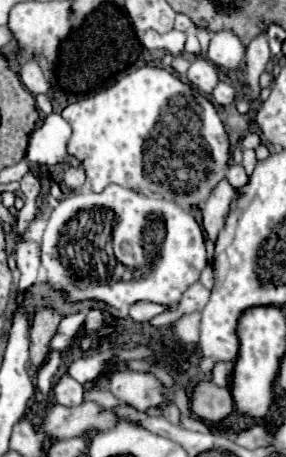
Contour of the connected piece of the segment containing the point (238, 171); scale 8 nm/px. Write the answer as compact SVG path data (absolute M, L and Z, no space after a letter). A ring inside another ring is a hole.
M228 164L228 168L226 168L226 178L228 178L228 182L230 182L234 188L240 188L240 184L246 184L246 180L248 180L242 164Z

